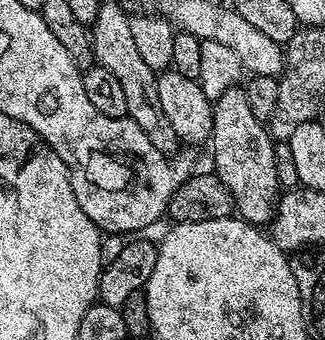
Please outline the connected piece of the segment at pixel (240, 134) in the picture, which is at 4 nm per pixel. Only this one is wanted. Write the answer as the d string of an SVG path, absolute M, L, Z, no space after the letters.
M234 87L213 102L213 122L208 144L213 145L212 172L223 179L223 183L227 183L227 191L231 191L233 204L241 220L258 227L268 226L277 212L279 200L275 142L266 122L255 119L244 88Z

